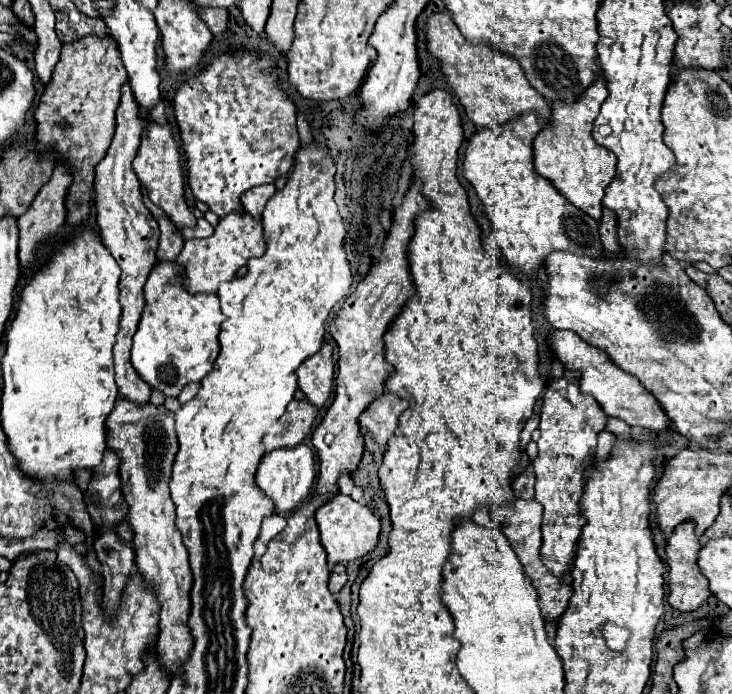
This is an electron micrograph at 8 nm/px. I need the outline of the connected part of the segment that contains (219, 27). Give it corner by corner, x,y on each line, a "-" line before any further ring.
203,8
199,12
199,18
205,20
205,24
213,36
219,36
227,28
227,10
223,10
223,8

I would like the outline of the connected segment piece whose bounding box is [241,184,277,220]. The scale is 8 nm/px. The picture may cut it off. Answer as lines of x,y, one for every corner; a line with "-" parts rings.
265,184
265,186
255,186
251,190
247,190
243,196
241,196
241,202
245,206
245,210
255,218
255,220
261,220
261,214
263,214
263,208
267,204
267,200
275,194
275,184

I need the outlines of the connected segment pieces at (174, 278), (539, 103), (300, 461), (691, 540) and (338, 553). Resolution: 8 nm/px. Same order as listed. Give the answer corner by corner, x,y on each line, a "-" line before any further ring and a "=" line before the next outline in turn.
161,262
145,284
145,308
133,336
131,364
139,376
165,398
177,398
191,384
201,382
219,356
219,330
225,320
215,294
189,294
179,284
175,262
=
449,12
433,14
427,22
427,48
433,56
441,60
443,72
447,76
449,86
455,90
459,102
465,108
467,118
477,128
491,128
495,124
507,124
509,120
525,114
535,112
543,126
549,126
549,104
545,98
527,82
523,68
511,56
497,52
495,48
487,46
473,46
469,44
455,22
451,20
=
299,444
295,448
283,448
283,450
273,450
265,454
259,462
255,482
273,500
275,514
295,512
309,500
309,494
315,482
315,460
313,460
311,448
305,444
=
689,520
679,524
667,542
667,566
669,566
669,598
667,600
673,608
681,612
695,610
701,602
705,602
711,596
707,588
707,578
699,572
699,566
697,566
701,548
703,544
699,542
695,534
695,522
689,522
=
337,494
335,498
331,498
323,506
319,506
315,512
315,520
321,530
321,544
327,552
329,566
335,566
339,562
345,564
345,562
351,562
355,558
369,554
375,548
379,530
381,530
379,520
373,516
373,512
367,506
355,502
353,498
349,498
345,494

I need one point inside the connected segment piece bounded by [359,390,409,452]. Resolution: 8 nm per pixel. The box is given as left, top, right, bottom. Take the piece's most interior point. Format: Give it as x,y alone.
381,418

